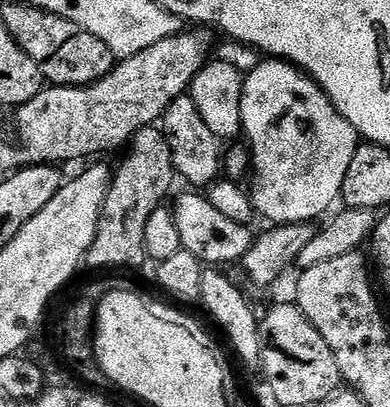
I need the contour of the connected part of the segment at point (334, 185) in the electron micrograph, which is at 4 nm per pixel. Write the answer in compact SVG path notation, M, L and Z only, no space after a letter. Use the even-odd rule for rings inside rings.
M265 58L249 75L244 76L242 89L243 134L248 134L252 166L250 168L250 194L257 216L265 215L269 224L310 223L319 220L319 215L335 199L341 198L346 169L358 146L354 125L334 109L330 97L312 80L312 76L301 71L293 63L282 59Z

